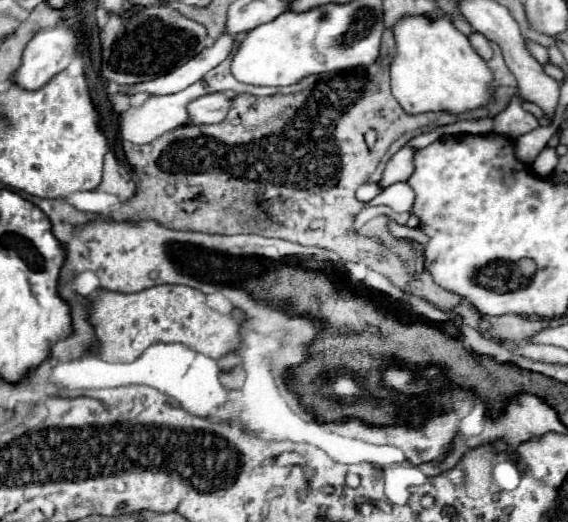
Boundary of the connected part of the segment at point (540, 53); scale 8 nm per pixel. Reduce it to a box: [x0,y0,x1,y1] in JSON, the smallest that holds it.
[526,41,548,63]

